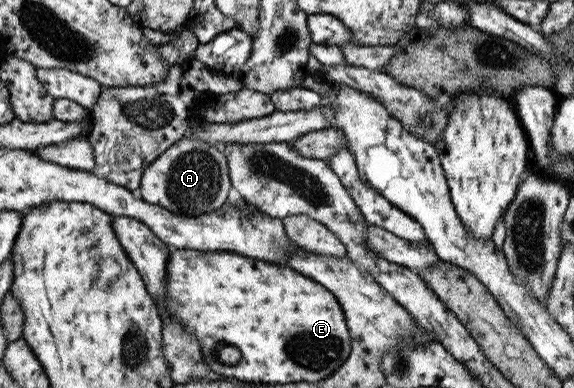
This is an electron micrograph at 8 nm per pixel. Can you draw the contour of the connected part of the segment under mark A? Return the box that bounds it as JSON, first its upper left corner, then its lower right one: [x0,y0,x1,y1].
[140,134,233,217]

